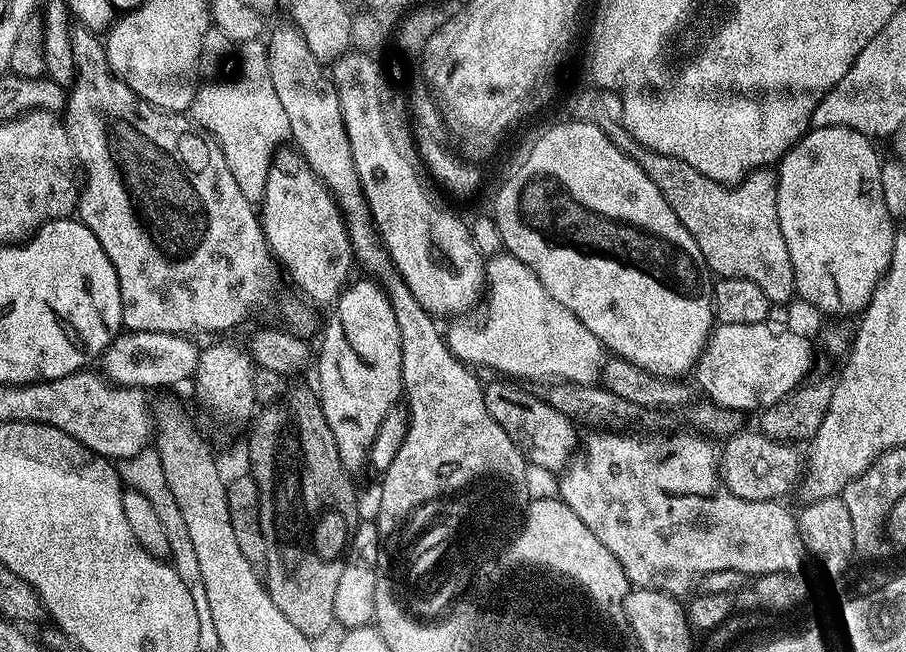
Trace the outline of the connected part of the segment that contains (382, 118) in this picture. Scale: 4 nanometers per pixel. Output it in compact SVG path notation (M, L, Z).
M345 54L330 68L330 79L340 95L342 118L350 138L354 166L358 170L372 221L376 223L376 230L388 248L397 272L406 286L410 286L410 294L414 294L416 301L437 317L452 316L463 308L474 307L479 296L481 299L486 288L486 260L474 246L471 227L467 223L463 224L454 213L444 212L442 201L428 197L428 182L409 129L405 99L400 96L396 98L383 70L374 61L371 55Z

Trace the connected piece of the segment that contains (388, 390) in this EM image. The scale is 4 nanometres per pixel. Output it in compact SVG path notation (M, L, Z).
M368 278L363 279L357 284L349 283L335 297L336 305L324 324L324 337L320 340L320 357L317 360L315 357L314 360L317 384L315 387L318 389L322 414L326 414L326 426L330 426L330 434L334 434L338 458L342 458L345 468L353 474L359 473L359 468L369 463L372 443L382 426L382 418L386 418L388 411L401 403L404 386L402 346L398 322L394 322L392 304L379 283Z

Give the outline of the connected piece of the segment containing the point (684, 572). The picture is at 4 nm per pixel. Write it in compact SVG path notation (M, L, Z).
M616 430L597 431L595 433L596 496L578 496L576 492L566 492L564 503L570 506L570 510L574 510L574 514L578 514L578 518L582 518L582 522L586 522L590 534L594 534L594 538L598 538L598 542L602 542L602 546L606 546L606 550L610 550L610 554L614 554L614 558L618 558L622 570L633 579L637 588L653 588L659 592L681 594L680 592L686 591L691 586L692 579L699 572L709 574L724 570L736 570L744 572L748 578L755 578L771 572L799 573L801 571L799 568L804 564L806 549L800 541L800 526L797 517L793 513L791 516L783 508L783 503L775 500L747 500L746 498L735 496L729 488L724 487L718 475L717 449L715 452L707 444L709 441L703 435L693 434L691 431L688 432L680 432L677 436L656 436L653 440L640 441L636 436L628 436L632 434L621 434Z

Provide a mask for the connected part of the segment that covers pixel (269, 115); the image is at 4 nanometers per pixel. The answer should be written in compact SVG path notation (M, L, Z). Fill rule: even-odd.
M263 39L248 40L246 43L239 45L240 52L240 73L233 80L220 80L217 84L208 84L212 82L204 82L204 85L195 89L192 98L192 107L190 109L190 119L197 128L208 133L215 140L216 145L222 150L222 154L226 158L226 166L230 166L230 174L234 174L234 182L238 182L238 190L242 190L242 194L246 194L246 198L253 202L263 201L264 191L267 188L267 174L271 168L271 162L277 149L281 147L289 139L288 119L286 118L286 110L282 110L282 102L278 98L278 94L274 90L274 82L270 82L270 66L268 65L268 45Z

